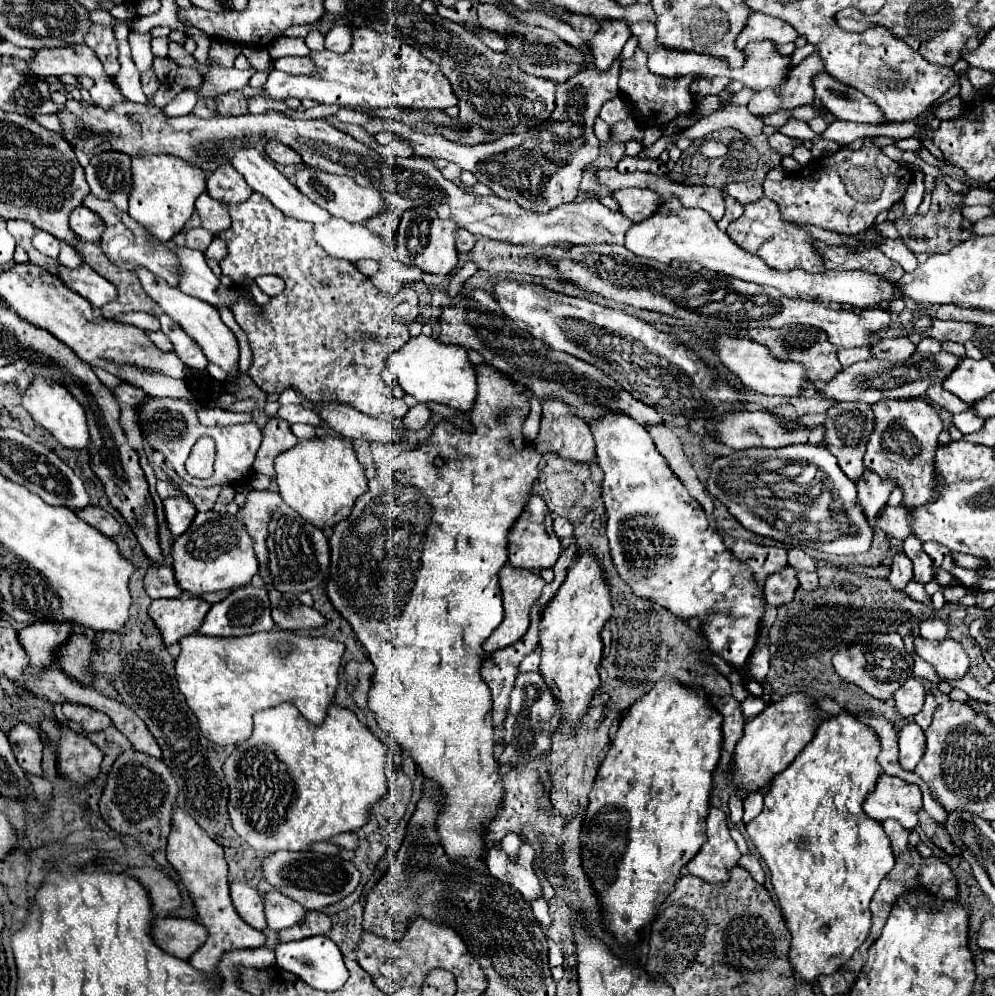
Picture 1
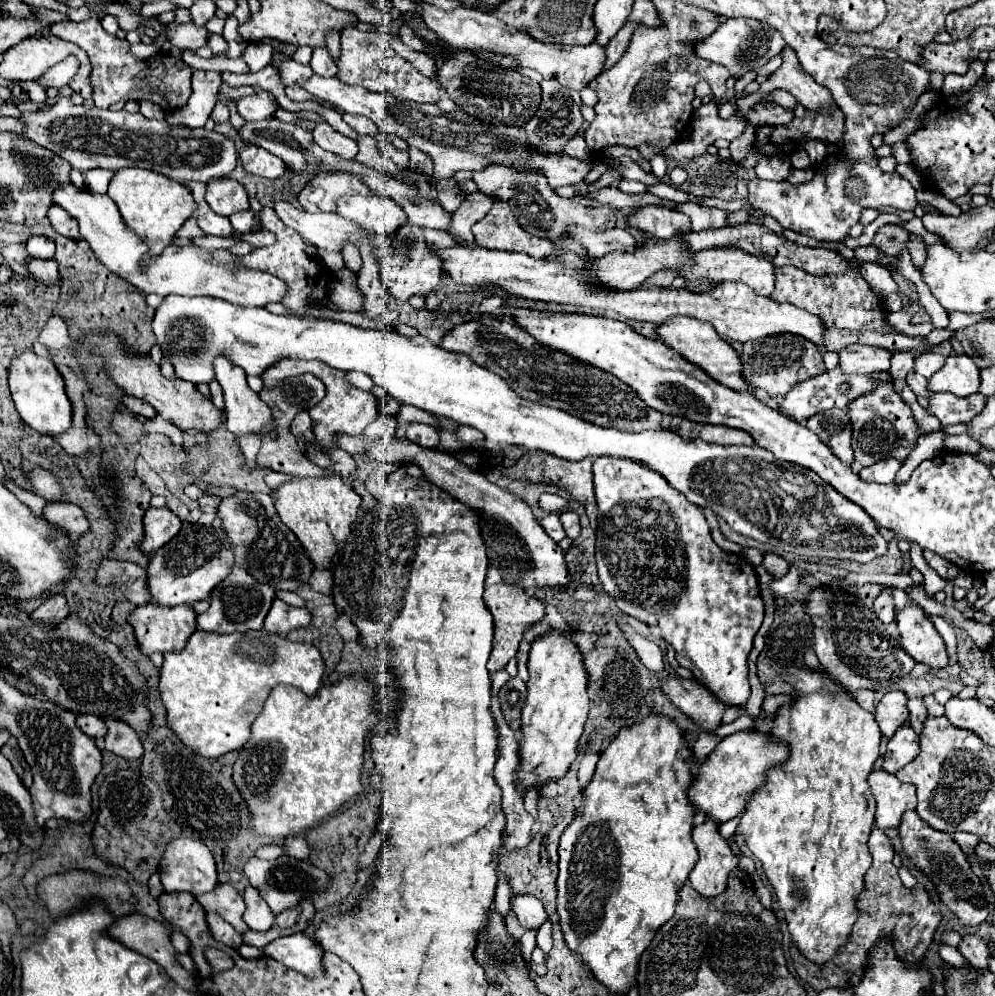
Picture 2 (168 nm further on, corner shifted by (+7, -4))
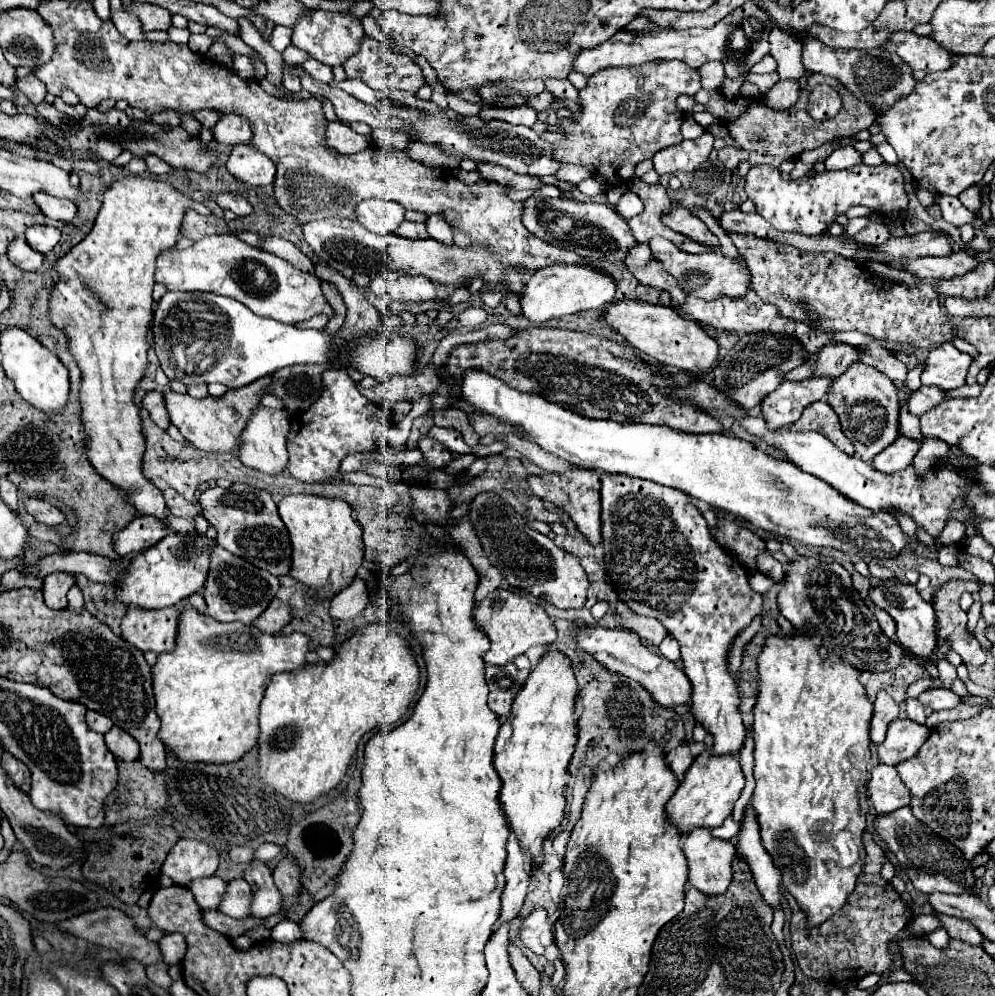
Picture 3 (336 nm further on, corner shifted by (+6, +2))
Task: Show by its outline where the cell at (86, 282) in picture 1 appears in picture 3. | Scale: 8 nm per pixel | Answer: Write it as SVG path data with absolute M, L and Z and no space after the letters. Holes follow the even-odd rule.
M24 237L14 239L14 241L10 243L6 255L8 255L8 259L10 259L16 267L20 267L22 271L38 271L40 265L44 263L44 255L38 253L38 251L34 251L34 249L26 243Z

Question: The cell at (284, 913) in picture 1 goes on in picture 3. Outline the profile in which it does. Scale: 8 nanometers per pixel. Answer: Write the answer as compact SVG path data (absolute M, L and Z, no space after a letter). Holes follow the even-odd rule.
M236 879L228 883L226 897L220 903L220 911L234 919L250 917L250 901L252 901L252 889L244 879Z

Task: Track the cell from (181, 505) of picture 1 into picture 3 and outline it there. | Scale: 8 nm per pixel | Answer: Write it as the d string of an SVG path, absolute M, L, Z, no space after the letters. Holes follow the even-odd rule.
M136 515L122 533L114 535L114 547L116 551L126 557L130 553L146 551L152 545L156 545L164 535L168 533L168 525L152 515Z

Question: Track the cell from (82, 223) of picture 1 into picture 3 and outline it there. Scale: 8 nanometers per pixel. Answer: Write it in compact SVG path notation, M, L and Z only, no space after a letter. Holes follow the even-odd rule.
M36 193L34 201L42 209L42 213L46 217L50 217L50 219L58 219L58 221L70 223L76 217L76 205L66 201L66 199L56 199L56 197L46 195L46 193Z

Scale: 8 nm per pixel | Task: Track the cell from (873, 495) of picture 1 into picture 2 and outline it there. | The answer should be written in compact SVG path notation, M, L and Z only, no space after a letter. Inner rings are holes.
M885 459L885 461L881 461L881 463L863 467L859 475L861 475L861 479L875 481L875 483L893 483L897 471L901 469L901 465L903 465L903 463L899 463L897 459Z

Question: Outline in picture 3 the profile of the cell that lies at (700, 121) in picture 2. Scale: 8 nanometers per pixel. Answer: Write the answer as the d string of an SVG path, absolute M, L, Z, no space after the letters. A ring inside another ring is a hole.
M704 131L694 141L682 141L670 149L662 149L662 153L656 153L652 157L654 169L658 171L658 175L692 171L708 159L712 149L714 149L714 135L710 131Z

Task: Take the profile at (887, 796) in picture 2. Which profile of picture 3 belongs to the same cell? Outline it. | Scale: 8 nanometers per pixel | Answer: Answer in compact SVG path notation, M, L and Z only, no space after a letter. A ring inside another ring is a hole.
M878 763L870 771L868 793L876 813L892 813L894 809L910 805L910 791L898 777L898 771L884 763Z

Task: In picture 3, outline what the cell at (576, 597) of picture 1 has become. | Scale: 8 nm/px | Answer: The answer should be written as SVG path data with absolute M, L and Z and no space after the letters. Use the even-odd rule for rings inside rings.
M548 651L542 655L540 663L530 671L522 691L516 695L512 703L512 713L510 717L502 723L494 747L494 767L502 779L502 789L500 789L500 803L504 807L504 813L508 817L510 829L518 835L518 841L524 851L530 851L532 861L540 863L542 861L542 841L546 835L560 825L564 817L564 785L566 785L566 775L568 775L568 763L572 759L574 747L576 747L576 737L578 737L578 723L574 717L576 711L576 693L578 693L578 683L574 675L574 665L564 655L562 651Z

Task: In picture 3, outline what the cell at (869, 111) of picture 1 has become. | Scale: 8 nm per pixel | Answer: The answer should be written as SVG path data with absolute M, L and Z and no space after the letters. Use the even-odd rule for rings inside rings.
M778 27L770 33L770 55L778 63L776 73L780 79L800 81L806 77L806 69L802 65L802 43Z

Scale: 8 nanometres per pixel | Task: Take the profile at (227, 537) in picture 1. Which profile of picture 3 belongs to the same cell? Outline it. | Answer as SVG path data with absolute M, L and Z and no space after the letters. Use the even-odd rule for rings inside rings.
M168 531L168 535L158 541L154 547L138 555L126 569L122 577L122 585L118 585L118 597L128 605L138 605L144 609L162 609L178 605L182 599L190 597L204 589L206 573L210 569L210 549L216 545L214 539L192 533L176 533Z

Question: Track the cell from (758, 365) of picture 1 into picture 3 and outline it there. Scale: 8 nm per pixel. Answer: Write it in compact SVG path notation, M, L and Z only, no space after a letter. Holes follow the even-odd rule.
M620 301L606 311L606 319L612 329L624 335L634 349L664 365L672 365L688 373L706 373L718 361L720 345L716 339L712 339L698 321L678 315L672 307L642 301Z

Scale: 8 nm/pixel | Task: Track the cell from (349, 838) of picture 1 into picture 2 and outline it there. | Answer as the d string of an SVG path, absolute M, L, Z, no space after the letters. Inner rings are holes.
M301 835L297 837L287 837L283 843L283 853L291 855L295 859L307 859L309 857L309 845Z

